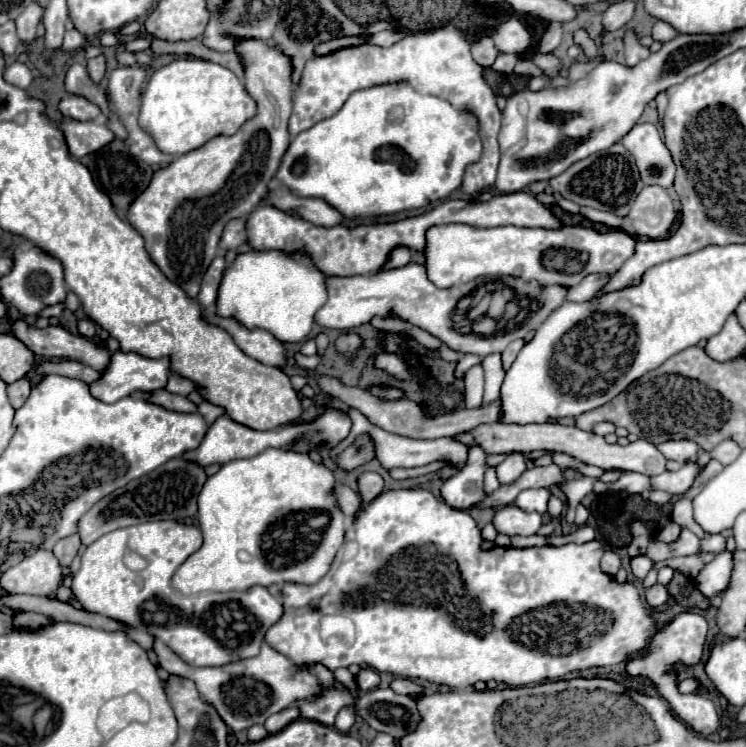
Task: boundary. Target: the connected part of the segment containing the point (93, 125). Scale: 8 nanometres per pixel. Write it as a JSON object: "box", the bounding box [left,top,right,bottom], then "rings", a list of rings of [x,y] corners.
{"box":[61,119,115,159],"rings":[[[65,119],[61,129],[65,133],[69,153],[77,159],[93,151],[99,151],[107,147],[107,143],[115,141],[115,135],[105,127],[103,119],[93,119],[85,123],[75,121],[75,119]]]}

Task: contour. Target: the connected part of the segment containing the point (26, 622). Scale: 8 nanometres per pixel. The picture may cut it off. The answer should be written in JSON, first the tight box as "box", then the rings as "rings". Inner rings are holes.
{"box":[13,613,49,629],"rings":[[[23,613],[13,619],[13,625],[15,629],[43,629],[49,625],[49,621],[45,615],[39,613]]]}

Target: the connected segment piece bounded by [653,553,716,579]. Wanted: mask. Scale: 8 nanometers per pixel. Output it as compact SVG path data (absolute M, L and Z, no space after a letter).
M704 553L700 555L691 555L685 557L673 557L667 560L654 562L653 566L660 570L663 566L673 563L673 568L678 569L685 576L694 579L702 569L702 567L712 561L716 557L713 553Z

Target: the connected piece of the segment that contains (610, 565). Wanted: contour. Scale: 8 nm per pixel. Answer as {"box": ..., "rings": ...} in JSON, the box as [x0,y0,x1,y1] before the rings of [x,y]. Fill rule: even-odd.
{"box":[600,550,621,576],"rings":[[[614,550],[605,551],[600,563],[603,572],[615,576],[621,567],[621,560]]]}

